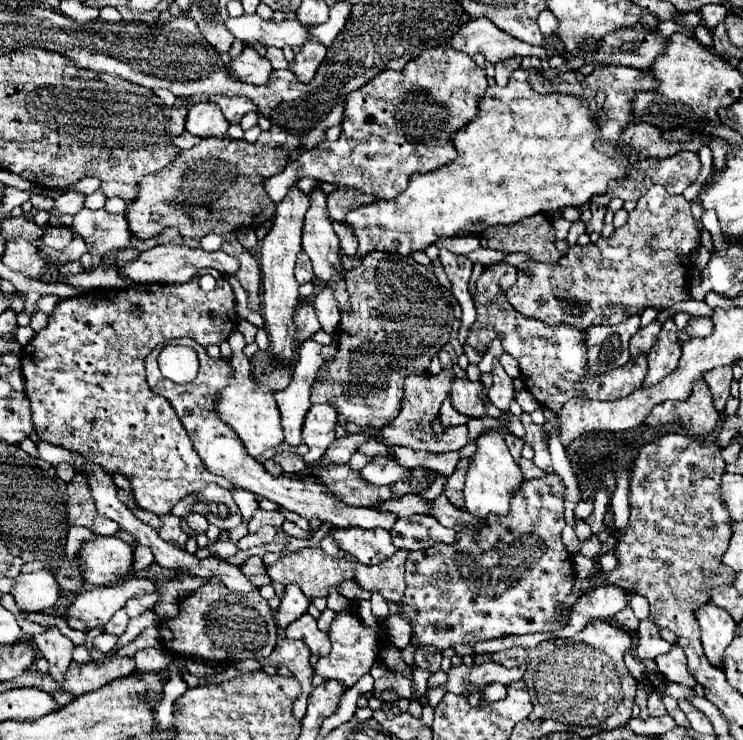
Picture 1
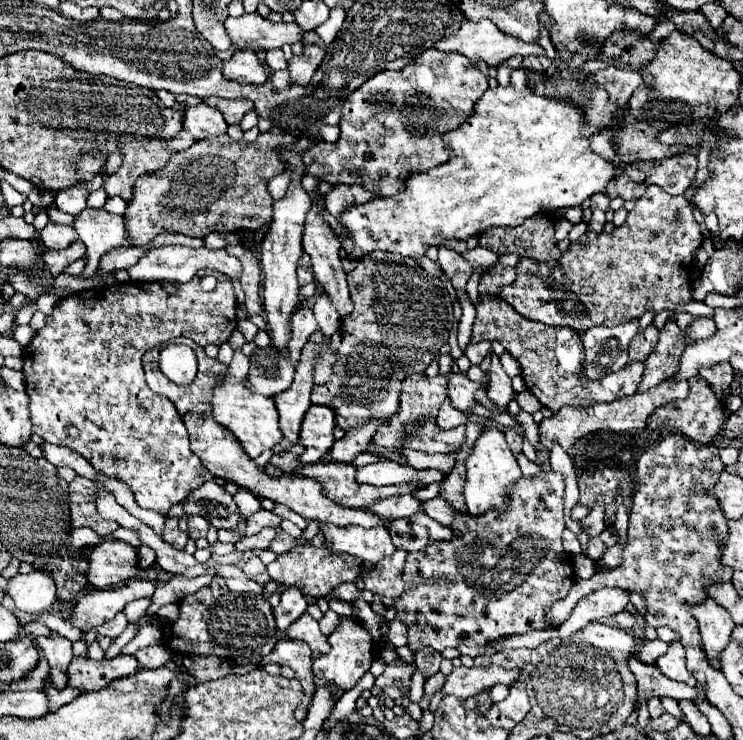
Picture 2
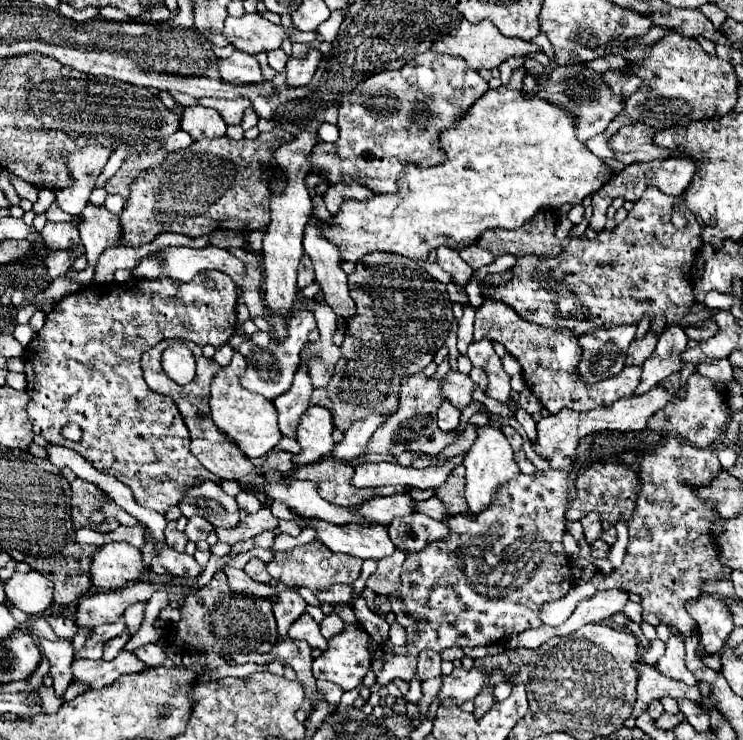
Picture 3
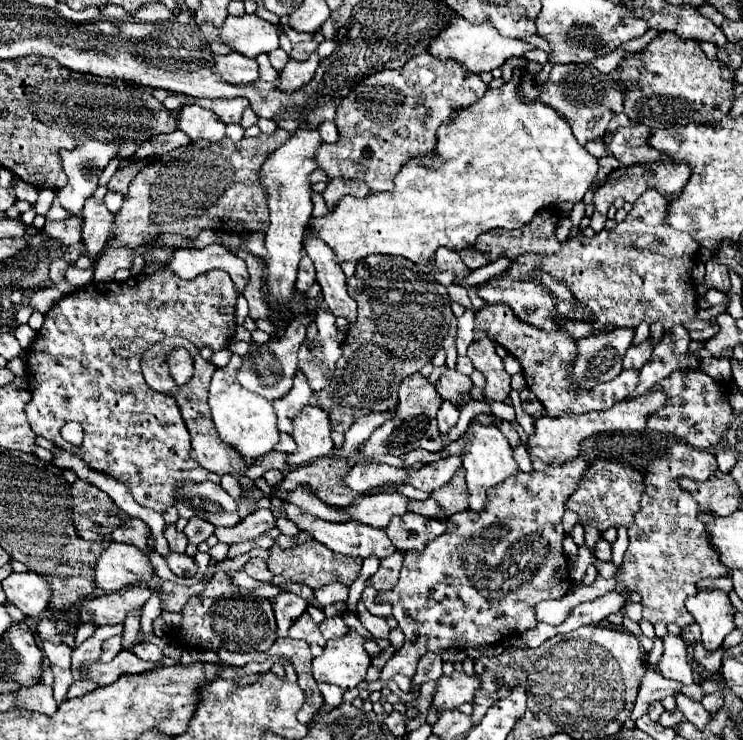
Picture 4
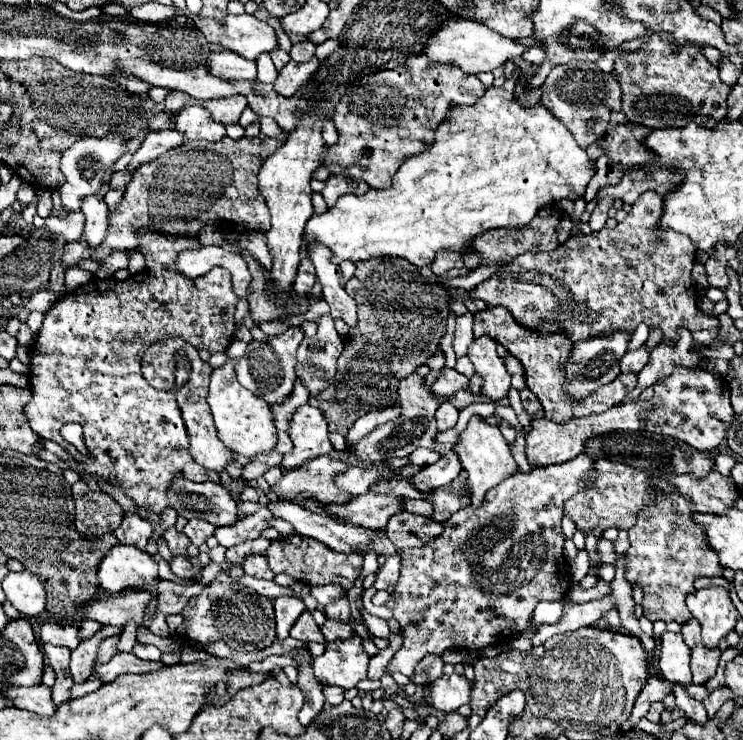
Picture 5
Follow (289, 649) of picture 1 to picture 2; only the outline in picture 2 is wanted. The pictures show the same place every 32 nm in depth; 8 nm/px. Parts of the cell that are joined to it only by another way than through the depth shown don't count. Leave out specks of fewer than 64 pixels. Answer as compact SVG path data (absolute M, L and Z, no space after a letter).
M280 638L276 642L276 648L266 656L250 656L248 662L265 666L267 664L279 664L280 666L290 666L296 672L296 678L300 680L302 688L304 688L304 696L302 702L296 708L296 718L302 722L304 720L304 712L308 712L308 704L312 698L314 688L314 674L312 674L312 650L308 648L308 644L304 644L302 640L290 640L290 638Z

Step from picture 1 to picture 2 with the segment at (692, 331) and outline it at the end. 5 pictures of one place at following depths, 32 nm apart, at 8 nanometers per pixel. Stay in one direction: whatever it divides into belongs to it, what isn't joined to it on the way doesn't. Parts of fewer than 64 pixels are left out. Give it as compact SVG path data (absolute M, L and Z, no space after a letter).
M696 318L696 320L684 330L684 334L690 336L692 340L700 340L700 338L712 336L714 330L716 330L716 326L714 326L714 320L712 320L712 318Z

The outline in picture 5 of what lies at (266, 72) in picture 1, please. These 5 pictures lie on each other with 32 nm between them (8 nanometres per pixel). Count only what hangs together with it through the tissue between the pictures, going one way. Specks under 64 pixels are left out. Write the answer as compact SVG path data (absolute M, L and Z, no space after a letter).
M212 52L208 68L224 80L256 80L256 62L236 52Z

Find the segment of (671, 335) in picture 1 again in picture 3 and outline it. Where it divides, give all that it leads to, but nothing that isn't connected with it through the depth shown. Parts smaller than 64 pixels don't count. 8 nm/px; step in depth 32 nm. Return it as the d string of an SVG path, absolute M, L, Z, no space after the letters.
M668 324L656 344L656 350L642 366L642 382L636 388L636 394L648 392L662 380L666 380L670 374L680 370L682 352L688 344L688 336L678 324Z

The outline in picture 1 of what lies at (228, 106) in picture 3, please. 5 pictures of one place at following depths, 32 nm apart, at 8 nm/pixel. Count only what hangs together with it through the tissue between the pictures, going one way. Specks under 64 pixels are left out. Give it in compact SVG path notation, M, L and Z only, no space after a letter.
M212 96L210 102L216 102L220 106L220 110L224 112L224 116L228 118L230 124L238 124L240 118L246 112L258 112L258 106L252 104L248 98L238 98L238 96Z

